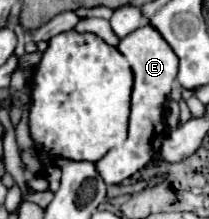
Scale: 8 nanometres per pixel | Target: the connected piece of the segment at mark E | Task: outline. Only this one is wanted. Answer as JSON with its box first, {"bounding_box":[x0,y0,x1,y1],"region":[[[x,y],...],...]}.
{"bounding_box":[95,25,177,185],"region":[[[145,25],[131,35],[123,37],[117,49],[128,59],[133,71],[134,84],[131,93],[131,117],[129,117],[129,135],[123,145],[111,149],[103,159],[95,163],[101,179],[107,185],[119,185],[125,179],[133,177],[145,169],[159,153],[159,147],[167,135],[165,125],[165,101],[171,93],[171,85],[177,75],[177,55],[171,51],[167,41],[151,25]]]}

